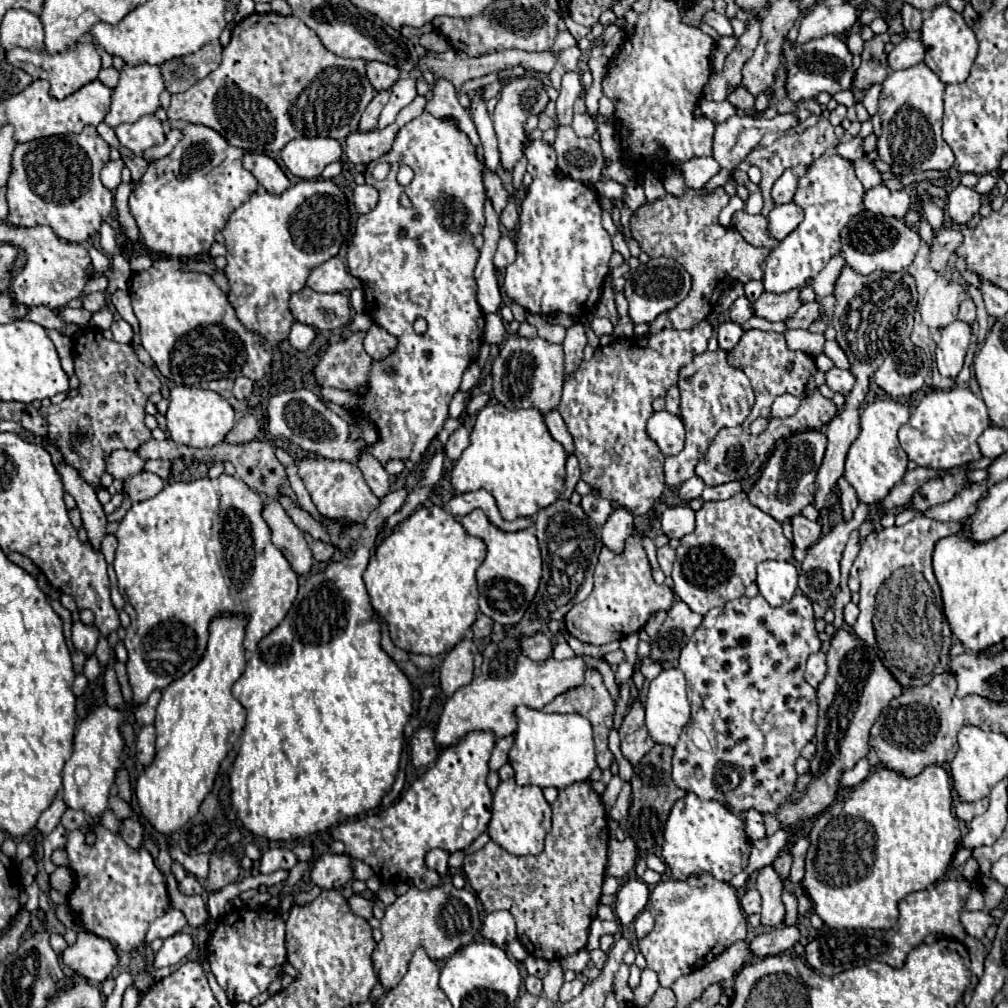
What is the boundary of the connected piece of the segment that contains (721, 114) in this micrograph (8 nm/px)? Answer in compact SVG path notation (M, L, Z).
M700 98L698 108L696 108L696 114L706 116L706 118L710 118L712 122L724 122L724 120L728 120L730 116L736 114L736 106L730 104L728 100L724 100L724 102L710 102L710 100Z

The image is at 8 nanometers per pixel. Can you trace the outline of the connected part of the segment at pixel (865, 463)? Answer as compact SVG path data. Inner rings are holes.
M878 400L864 408L860 414L860 434L850 446L846 456L846 470L844 478L856 490L856 496L864 504L878 504L894 484L898 484L906 472L908 456L898 442L898 430L910 420L908 406L894 402L894 400Z

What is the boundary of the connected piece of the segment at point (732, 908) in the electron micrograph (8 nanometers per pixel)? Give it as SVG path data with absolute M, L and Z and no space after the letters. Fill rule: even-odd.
M708 874L686 882L666 880L664 884L656 884L650 894L650 908L656 926L644 940L638 940L638 950L646 958L648 968L658 972L660 984L666 988L678 976L702 968L736 940L746 938L746 920L736 890Z

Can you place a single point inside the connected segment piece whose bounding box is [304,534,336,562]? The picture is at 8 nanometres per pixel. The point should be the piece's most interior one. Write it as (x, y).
(322, 552)

